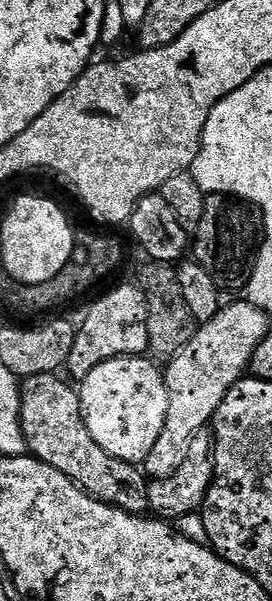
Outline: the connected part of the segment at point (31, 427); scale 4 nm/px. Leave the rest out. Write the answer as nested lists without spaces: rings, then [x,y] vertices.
[[[41,374],[27,378],[21,383],[20,421],[26,437],[27,451],[44,464],[64,472],[64,476],[71,478],[78,487],[92,495],[93,498],[97,498],[99,502],[114,506],[129,514],[145,515],[149,511],[150,505],[146,491],[148,482],[143,471],[135,463],[108,456],[108,452],[104,452],[104,448],[100,448],[100,444],[96,444],[96,440],[92,440],[92,432],[88,432],[88,424],[84,424],[82,399],[79,391],[69,381],[61,382],[60,379],[58,374]]]

